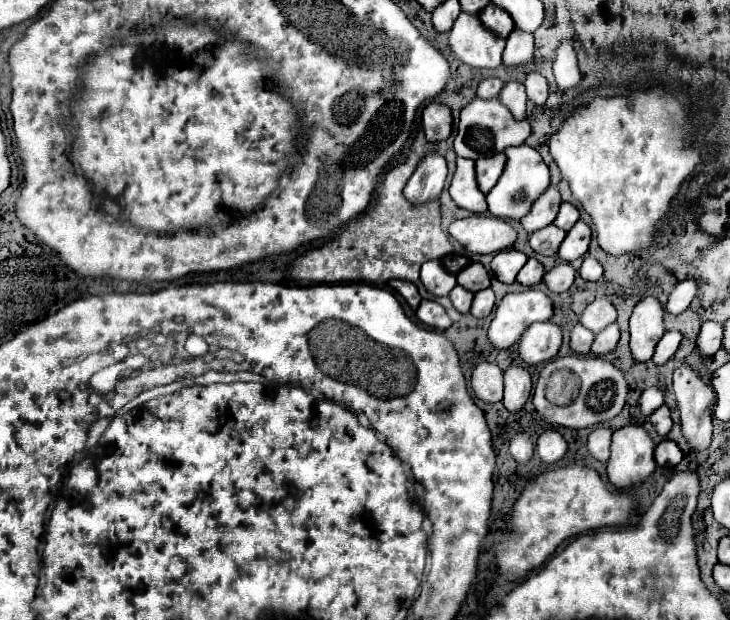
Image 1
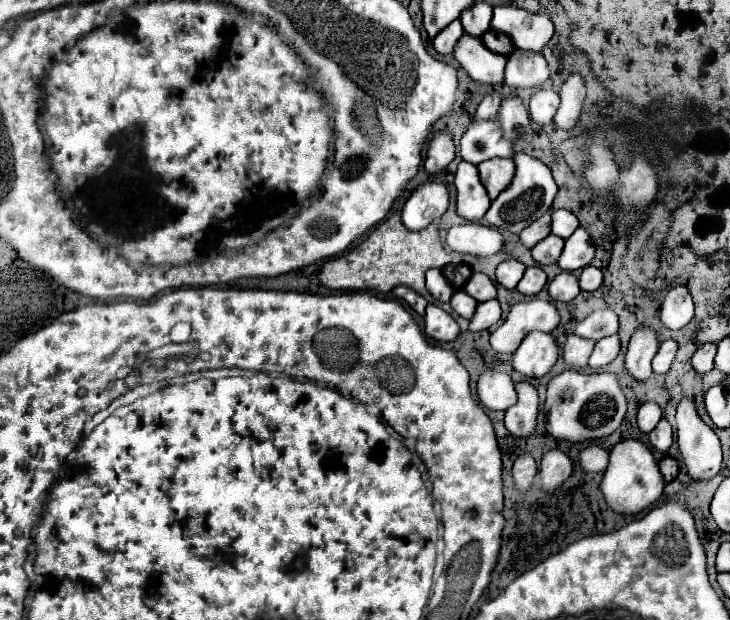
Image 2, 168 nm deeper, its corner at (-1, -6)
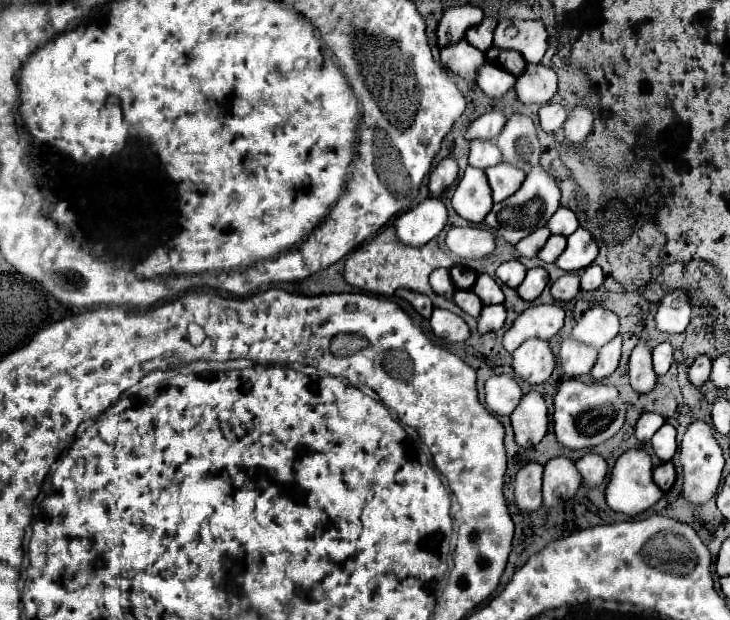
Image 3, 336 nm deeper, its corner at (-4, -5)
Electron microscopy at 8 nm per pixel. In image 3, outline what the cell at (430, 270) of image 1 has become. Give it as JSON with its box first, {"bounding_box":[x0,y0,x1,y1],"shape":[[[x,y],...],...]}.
{"bounding_box":[430,269,456,299],"shape":[[[434,269],[434,271],[430,273],[430,285],[432,285],[432,289],[434,289],[438,295],[442,295],[442,297],[446,297],[446,299],[452,299],[452,295],[454,295],[454,291],[456,291],[456,287],[454,287],[454,283],[452,283],[452,279],[450,279],[448,269]]]}

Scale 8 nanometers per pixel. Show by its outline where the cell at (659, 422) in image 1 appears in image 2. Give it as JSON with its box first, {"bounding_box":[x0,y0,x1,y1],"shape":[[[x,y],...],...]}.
{"bounding_box":[649,418,673,452],"shape":[[[661,418],[659,424],[649,432],[649,440],[651,440],[651,444],[653,444],[657,450],[667,452],[669,446],[671,446],[671,442],[673,442],[671,424],[669,424],[665,418]]]}

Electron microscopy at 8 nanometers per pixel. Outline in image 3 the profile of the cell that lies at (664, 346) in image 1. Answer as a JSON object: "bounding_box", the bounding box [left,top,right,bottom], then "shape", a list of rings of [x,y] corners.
{"bounding_box":[652,343,674,375],"shape":[[[660,343],[660,345],[652,351],[652,355],[654,355],[654,371],[656,371],[656,375],[664,375],[664,373],[668,373],[668,369],[670,369],[670,365],[672,365],[672,361],[674,361],[672,353],[674,353],[674,349],[672,349],[670,343]]]}

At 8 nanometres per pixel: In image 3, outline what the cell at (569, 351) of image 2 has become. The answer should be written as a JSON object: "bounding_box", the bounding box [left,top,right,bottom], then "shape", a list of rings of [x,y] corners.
{"bounding_box":[558,339,598,377],"shape":[[[564,339],[558,357],[566,377],[582,377],[592,371],[598,351],[594,347],[586,347],[584,343],[578,343],[576,339]]]}

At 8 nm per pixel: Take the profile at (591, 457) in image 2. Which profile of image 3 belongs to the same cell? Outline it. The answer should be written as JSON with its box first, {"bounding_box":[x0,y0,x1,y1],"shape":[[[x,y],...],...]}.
{"bounding_box":[576,453,608,487],"shape":[[[588,453],[584,455],[580,461],[576,461],[576,467],[584,479],[584,485],[588,487],[596,487],[604,481],[606,473],[608,473],[608,463],[604,457],[596,455],[596,453]]]}

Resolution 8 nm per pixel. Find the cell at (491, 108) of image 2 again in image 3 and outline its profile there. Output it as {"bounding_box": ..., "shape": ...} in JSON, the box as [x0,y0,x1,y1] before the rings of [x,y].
{"bounding_box":[466,111,506,141],"shape":[[[490,111],[480,115],[466,131],[466,141],[474,141],[474,139],[482,139],[482,141],[490,141],[494,137],[500,135],[502,127],[506,123],[506,117],[500,111]]]}

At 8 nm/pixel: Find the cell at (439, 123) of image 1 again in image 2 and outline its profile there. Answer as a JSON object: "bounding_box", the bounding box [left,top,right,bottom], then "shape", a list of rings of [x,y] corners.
{"bounding_box":[425,130,455,174],"shape":[[[447,130],[435,132],[431,136],[431,140],[429,140],[425,170],[429,174],[437,174],[437,172],[445,170],[451,164],[453,158],[455,158],[455,146],[453,146],[451,134]]]}

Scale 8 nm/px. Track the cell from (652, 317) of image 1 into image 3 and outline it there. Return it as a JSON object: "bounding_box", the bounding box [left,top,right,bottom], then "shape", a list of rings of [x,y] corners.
{"bounding_box":[630,345,656,393],"shape":[[[636,345],[630,355],[630,385],[636,393],[650,393],[656,385],[656,373],[652,369],[652,351],[646,345]]]}

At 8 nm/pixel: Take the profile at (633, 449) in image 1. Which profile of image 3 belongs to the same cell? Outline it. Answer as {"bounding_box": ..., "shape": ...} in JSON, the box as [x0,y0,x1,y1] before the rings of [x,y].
{"bounding_box":[606,449,662,517],"shape":[[[630,449],[626,453],[622,453],[610,473],[610,481],[608,481],[608,487],[606,487],[606,501],[608,505],[614,509],[614,511],[620,511],[620,513],[626,513],[630,517],[634,515],[640,515],[642,511],[650,509],[660,497],[662,497],[662,491],[660,487],[652,481],[652,459],[646,451],[642,449]]]}

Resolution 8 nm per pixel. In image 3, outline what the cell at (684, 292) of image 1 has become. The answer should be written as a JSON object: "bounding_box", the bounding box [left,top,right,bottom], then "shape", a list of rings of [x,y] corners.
{"bounding_box":[656,289,690,333],"shape":[[[676,289],[658,303],[656,329],[662,333],[684,333],[690,323],[690,303],[684,291]]]}

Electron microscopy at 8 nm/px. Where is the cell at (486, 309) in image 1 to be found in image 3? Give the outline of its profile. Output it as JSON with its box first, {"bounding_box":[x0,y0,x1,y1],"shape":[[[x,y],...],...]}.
{"bounding_box":[478,305,506,333],"shape":[[[488,305],[482,309],[480,317],[478,317],[478,331],[490,333],[490,331],[498,331],[506,321],[506,309],[504,305]]]}

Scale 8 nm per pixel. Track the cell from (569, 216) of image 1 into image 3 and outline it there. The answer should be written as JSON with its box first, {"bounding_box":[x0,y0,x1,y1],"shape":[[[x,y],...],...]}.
{"bounding_box":[546,207,578,237],"shape":[[[560,207],[560,209],[552,215],[552,219],[548,221],[546,227],[548,227],[552,233],[558,233],[558,235],[568,237],[568,235],[572,235],[572,233],[578,229],[578,219],[576,219],[574,211],[570,211],[570,209],[566,209],[566,207]]]}

